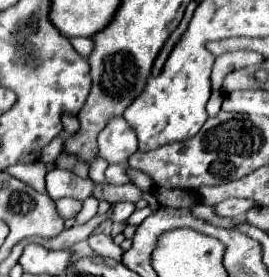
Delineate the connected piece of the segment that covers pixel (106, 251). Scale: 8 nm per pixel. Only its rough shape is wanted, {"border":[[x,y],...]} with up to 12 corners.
{"border":[[95,231],[89,245],[101,257],[121,261],[123,249]]}

